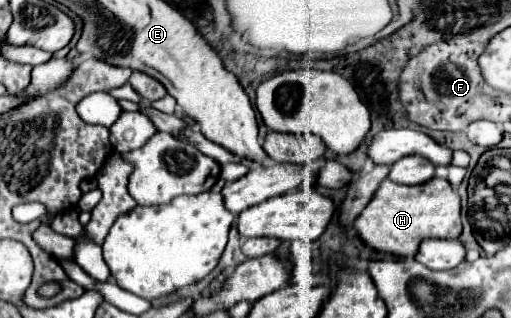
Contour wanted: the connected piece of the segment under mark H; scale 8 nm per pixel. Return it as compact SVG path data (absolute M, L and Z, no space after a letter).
M439 177L417 187L393 185L389 179L385 179L381 189L377 189L373 195L373 201L365 207L365 213L357 217L355 229L359 239L375 251L415 257L423 239L457 239L461 235L459 195L453 191L447 179Z

